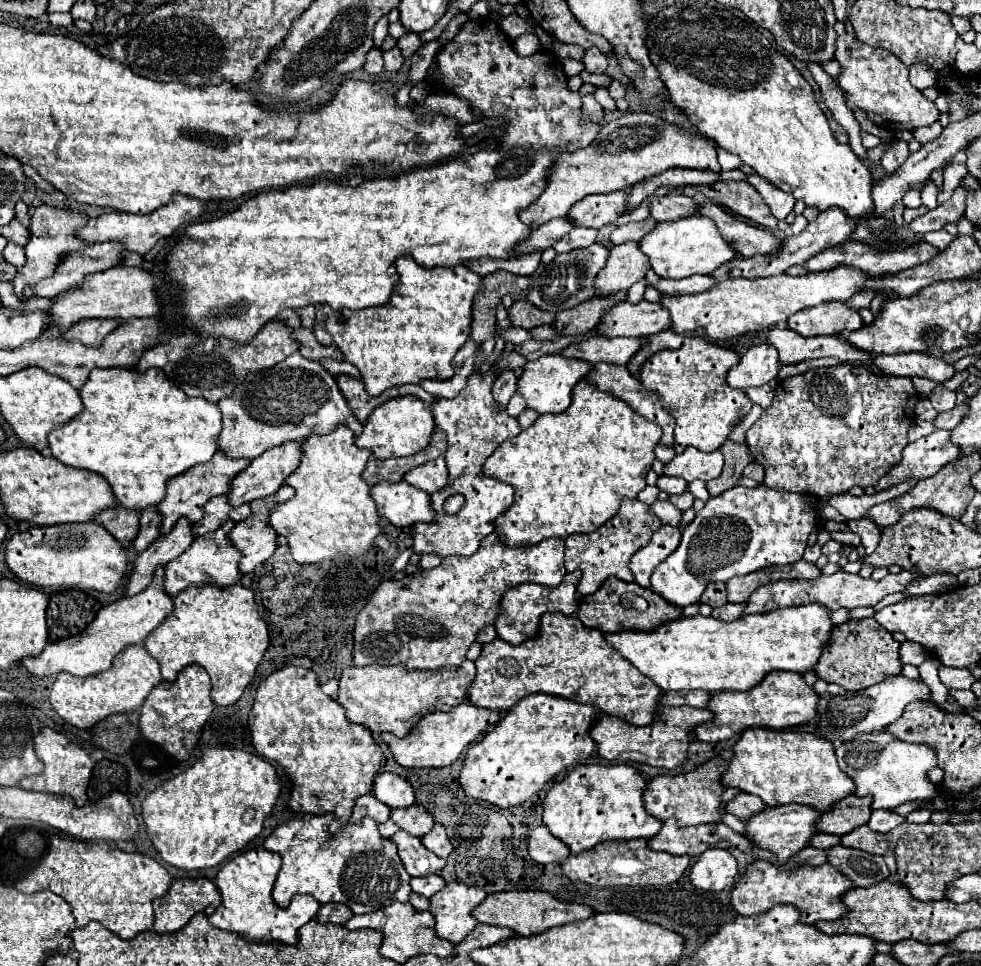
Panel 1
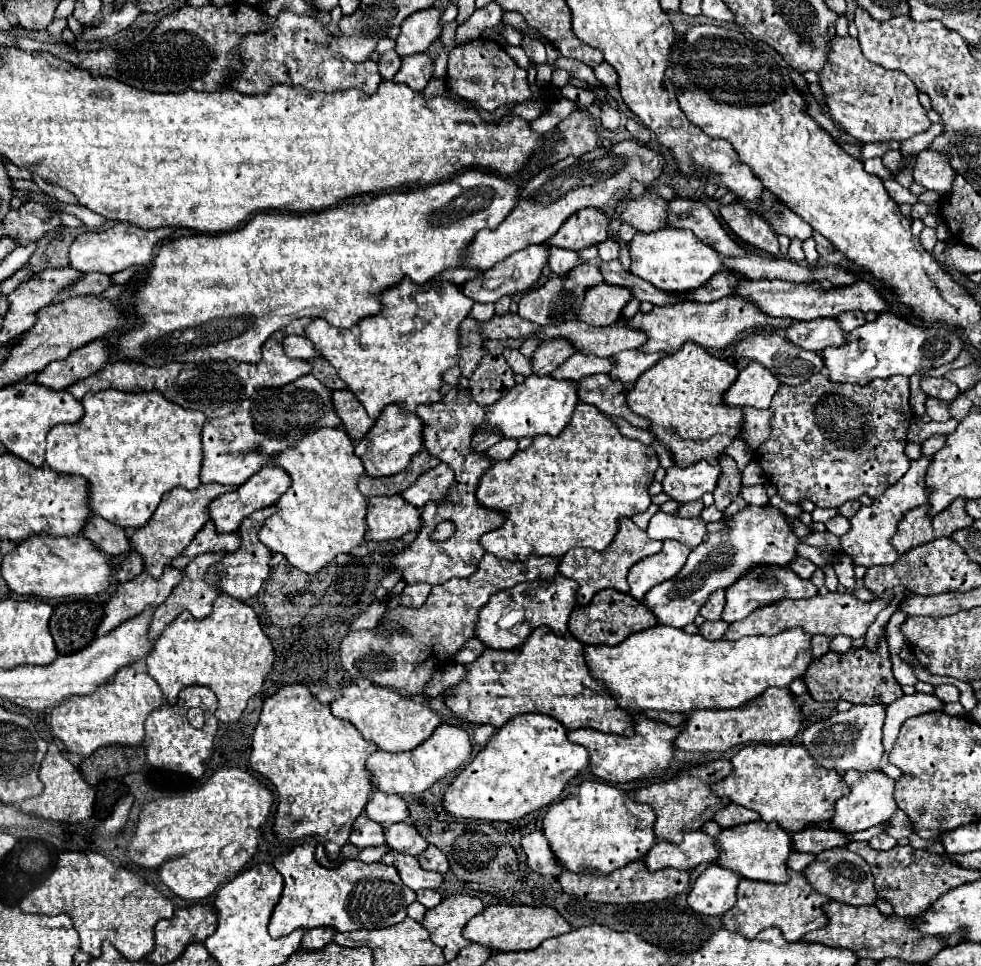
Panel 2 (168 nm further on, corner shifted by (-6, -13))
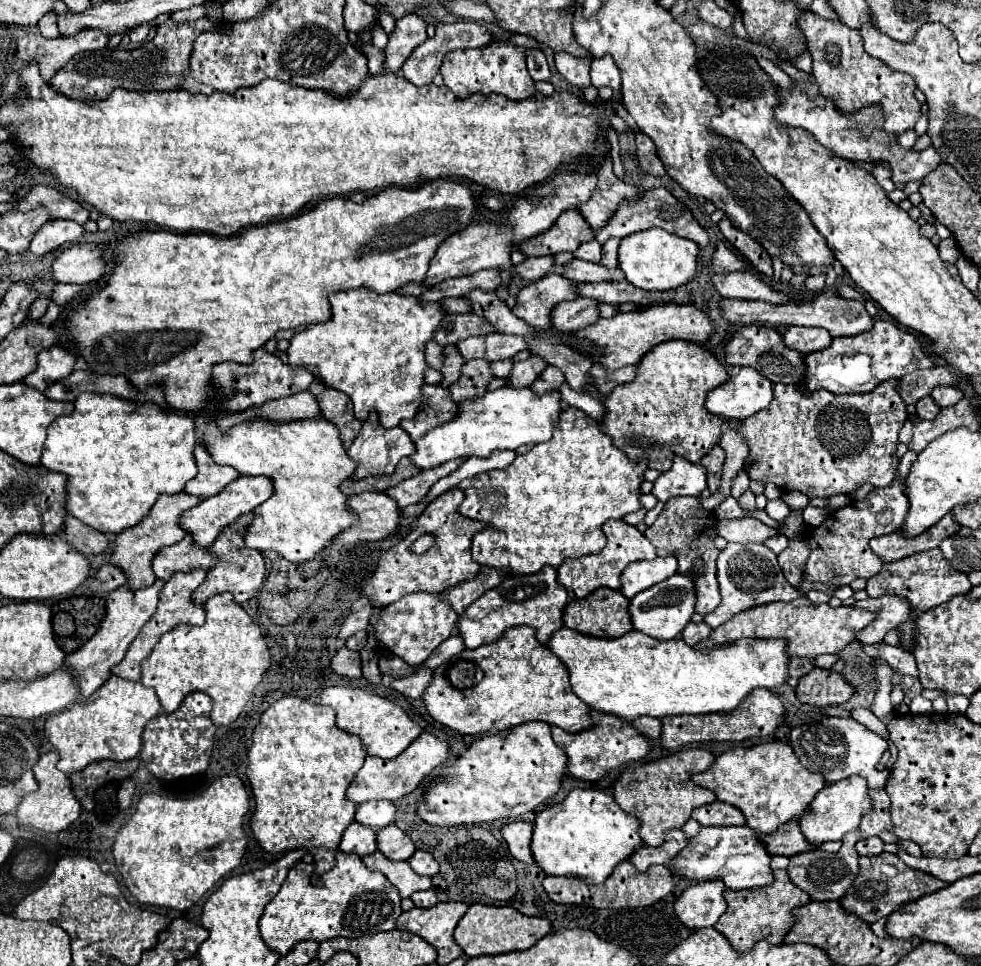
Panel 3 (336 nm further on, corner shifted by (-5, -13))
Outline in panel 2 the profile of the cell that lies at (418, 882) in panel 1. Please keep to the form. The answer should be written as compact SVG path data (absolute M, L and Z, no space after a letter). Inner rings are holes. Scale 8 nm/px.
M417 890L417 900L425 906L425 908L433 908L437 906L443 898L437 890Z

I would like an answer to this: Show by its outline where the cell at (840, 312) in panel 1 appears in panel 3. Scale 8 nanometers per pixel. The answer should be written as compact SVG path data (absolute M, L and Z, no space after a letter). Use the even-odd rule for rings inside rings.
M790 326L782 338L782 342L792 348L798 350L800 354L810 354L816 350L824 350L830 346L832 338L826 330L820 328L806 328L806 326Z

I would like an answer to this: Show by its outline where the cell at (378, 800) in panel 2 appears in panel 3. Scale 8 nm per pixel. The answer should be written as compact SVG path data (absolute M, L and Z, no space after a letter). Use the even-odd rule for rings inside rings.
M370 800L358 806L354 820L358 820L368 828L384 828L394 822L394 816L396 806L390 800Z

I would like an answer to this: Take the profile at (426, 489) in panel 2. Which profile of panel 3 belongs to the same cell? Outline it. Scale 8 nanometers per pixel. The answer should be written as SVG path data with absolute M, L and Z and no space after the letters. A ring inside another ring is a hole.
M460 458L460 460L446 462L446 464L442 464L434 470L422 470L414 478L408 478L406 482L400 482L398 486L392 486L390 490L384 490L384 494L388 494L400 508L406 508L410 504L418 504L440 478L454 472L462 462L464 460Z

